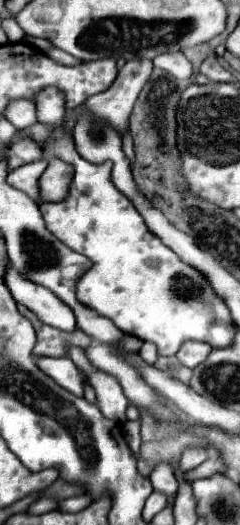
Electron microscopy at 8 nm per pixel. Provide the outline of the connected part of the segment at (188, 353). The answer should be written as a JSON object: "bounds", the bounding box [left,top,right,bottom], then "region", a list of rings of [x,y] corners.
{"bounds":[175,342,211,368],"region":[[[185,342],[179,352],[175,354],[177,360],[187,366],[187,368],[195,368],[201,362],[205,362],[205,358],[211,354],[211,346],[205,342]]]}

